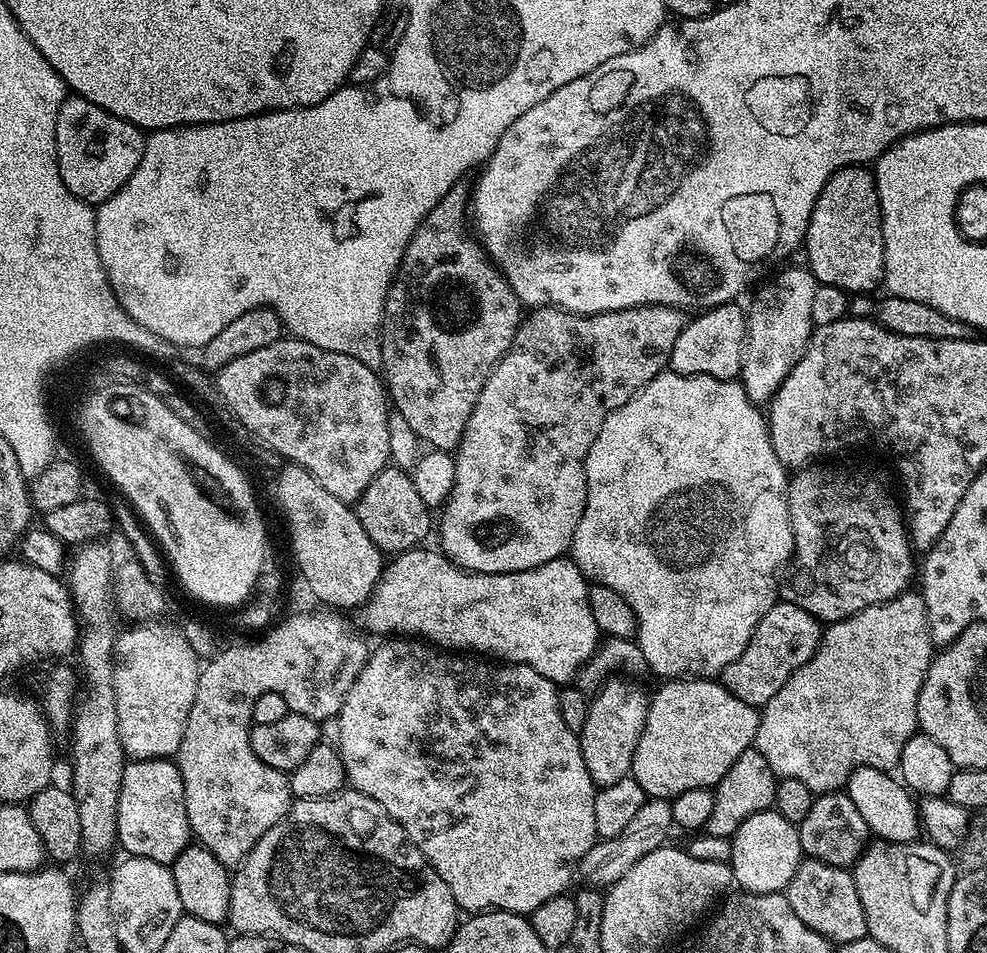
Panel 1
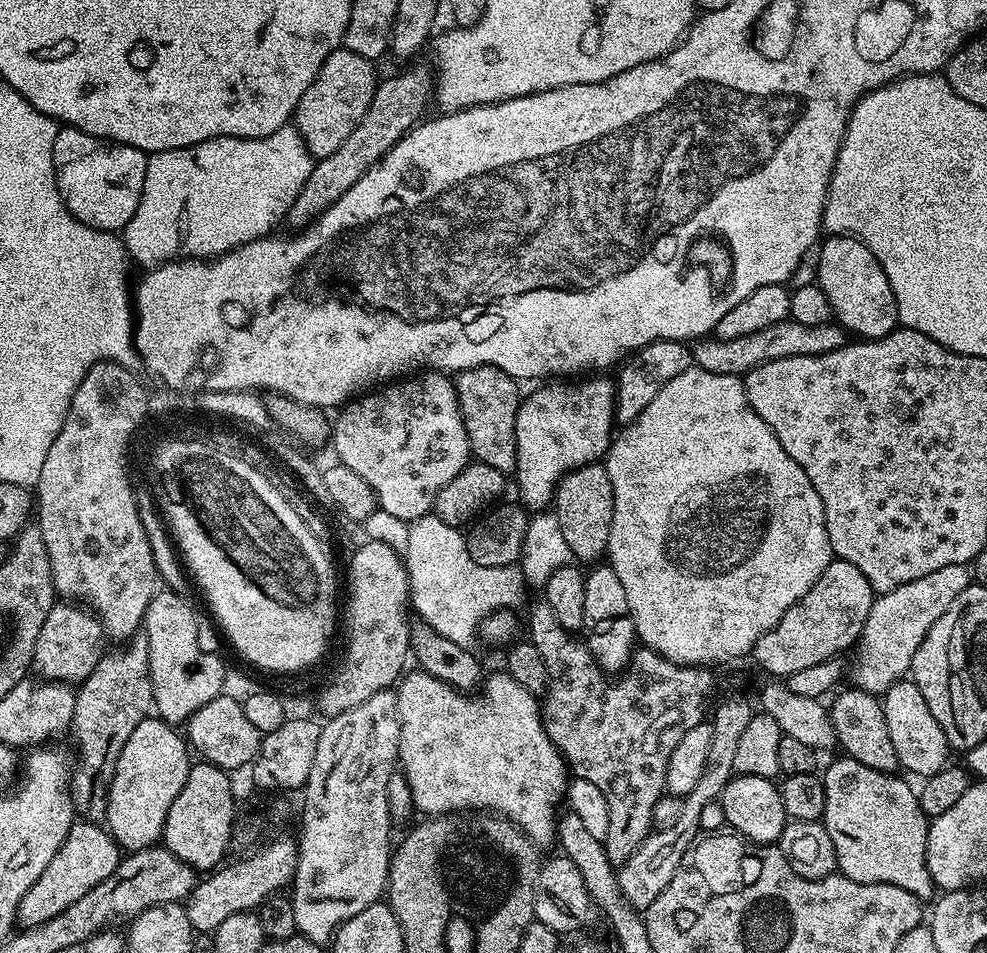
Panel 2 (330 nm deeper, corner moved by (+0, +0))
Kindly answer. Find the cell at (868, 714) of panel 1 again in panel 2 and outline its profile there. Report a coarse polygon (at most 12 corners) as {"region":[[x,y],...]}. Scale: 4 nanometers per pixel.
{"region":[[965,565],[879,593],[850,664],[883,694],[909,675],[930,626],[969,583]]}

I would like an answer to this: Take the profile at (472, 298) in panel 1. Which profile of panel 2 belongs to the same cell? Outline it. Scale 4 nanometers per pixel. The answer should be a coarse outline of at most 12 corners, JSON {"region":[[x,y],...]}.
{"region":[[495,366],[454,376],[477,461],[516,471],[522,392]]}

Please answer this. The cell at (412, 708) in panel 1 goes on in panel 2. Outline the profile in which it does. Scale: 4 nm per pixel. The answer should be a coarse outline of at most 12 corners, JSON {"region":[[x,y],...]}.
{"region":[[499,670],[479,694],[395,689],[420,814],[491,810],[556,840],[570,769],[541,701]]}

